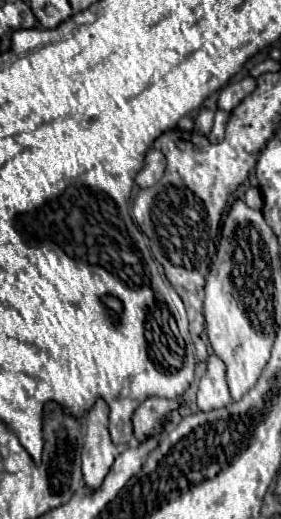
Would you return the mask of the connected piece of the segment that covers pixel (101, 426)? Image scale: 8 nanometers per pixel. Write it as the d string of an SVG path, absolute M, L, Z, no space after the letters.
M97 401L85 419L87 437L83 447L83 483L89 491L97 491L101 487L119 453L107 431L107 415L107 405Z

